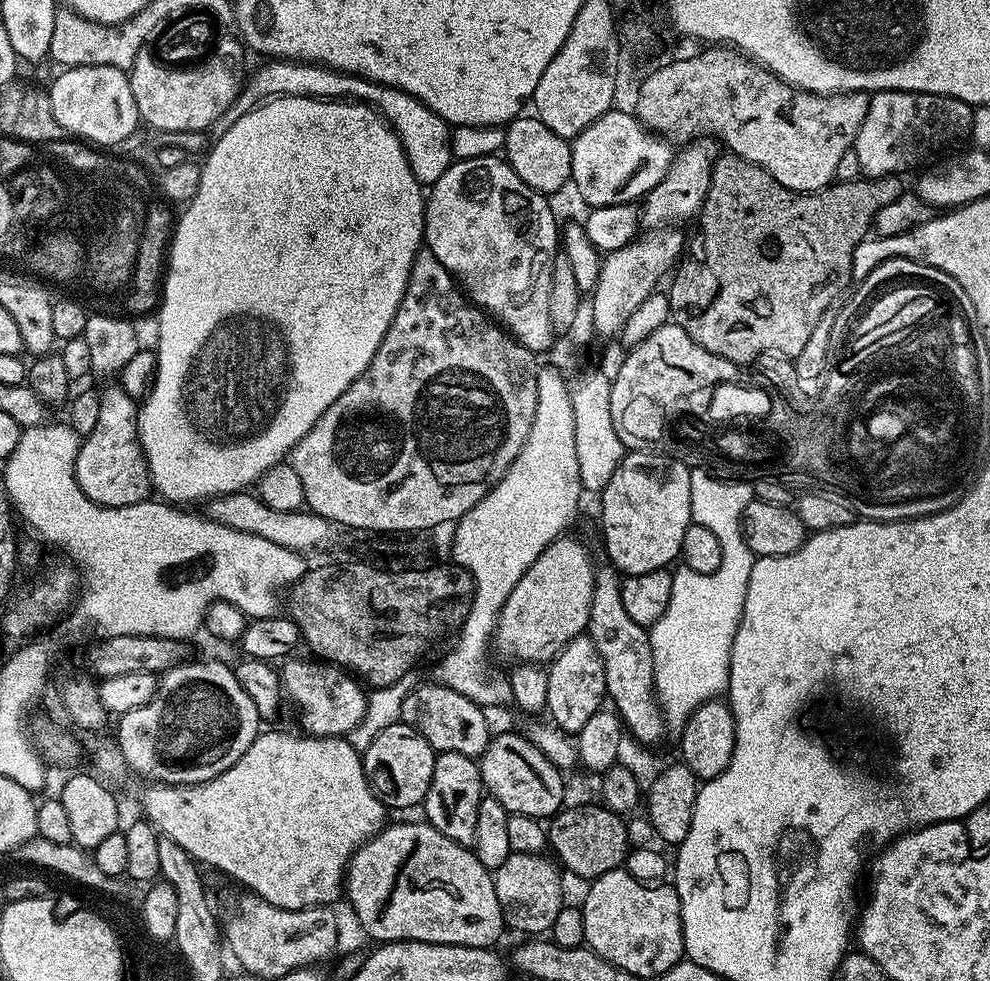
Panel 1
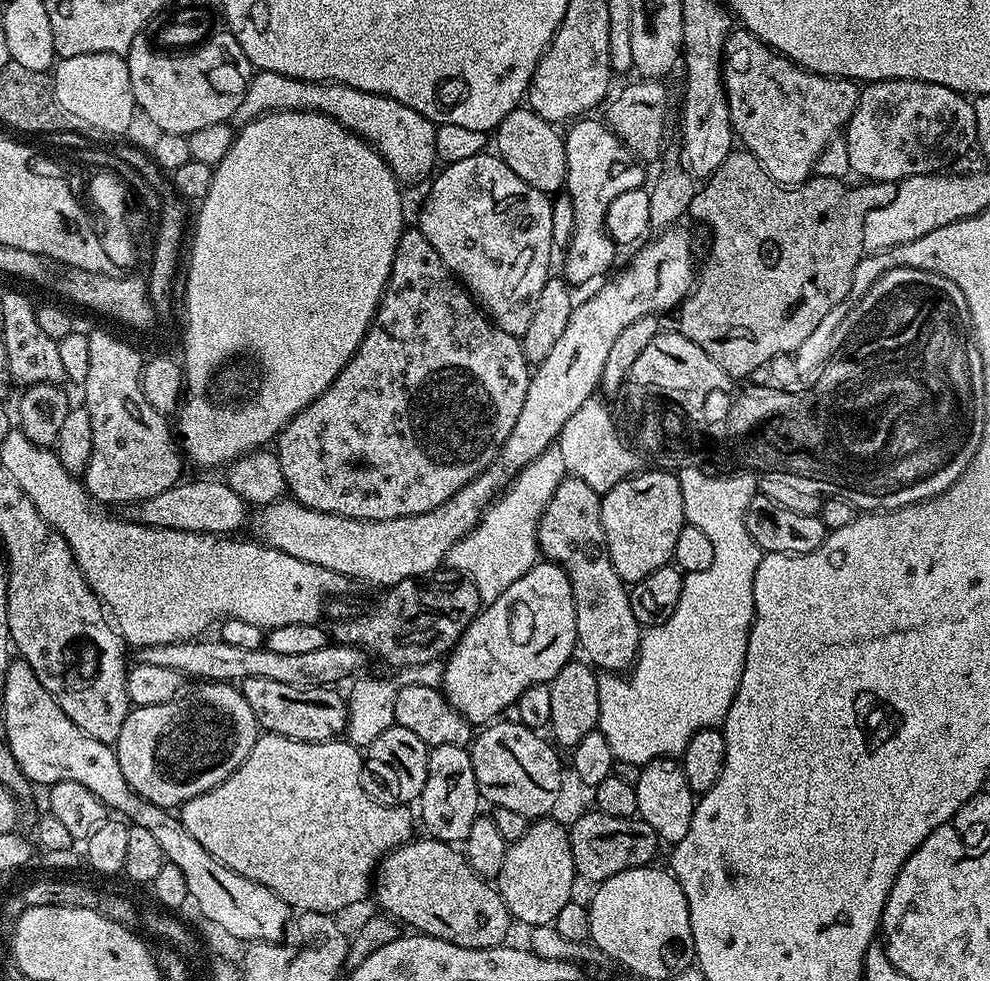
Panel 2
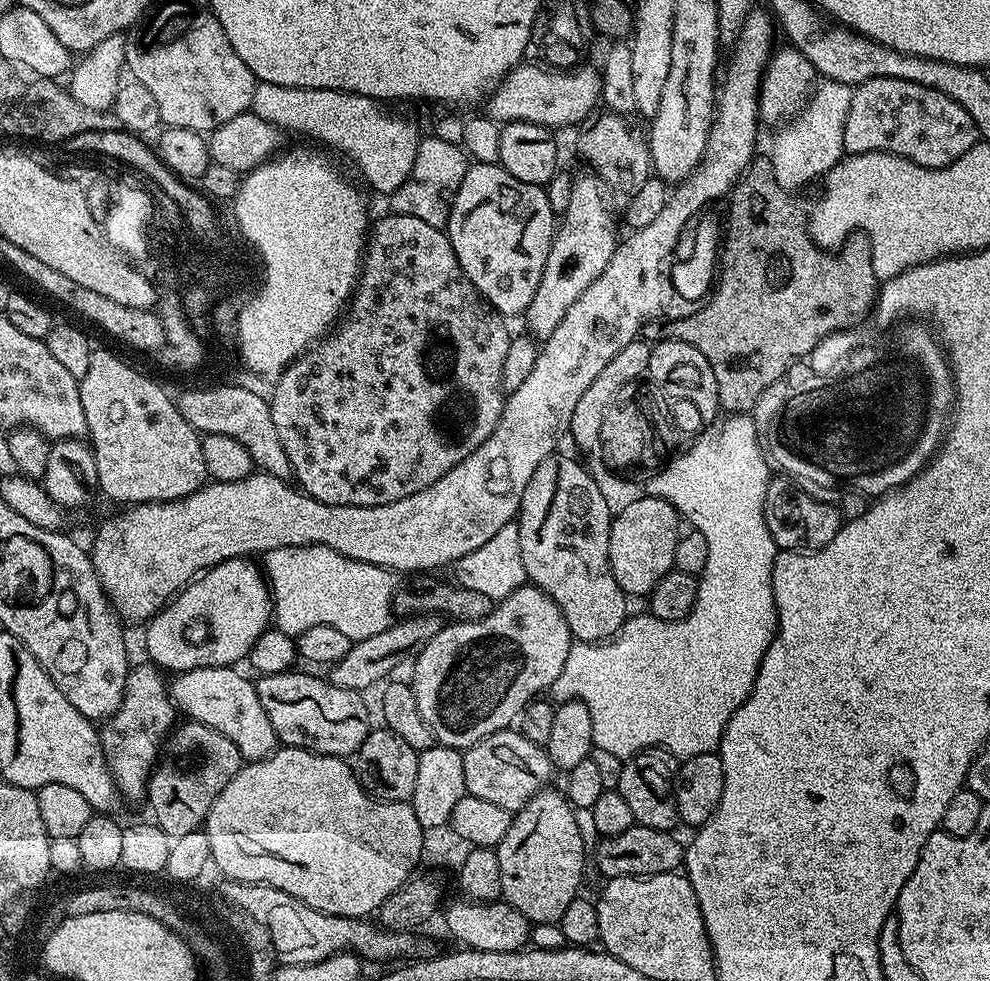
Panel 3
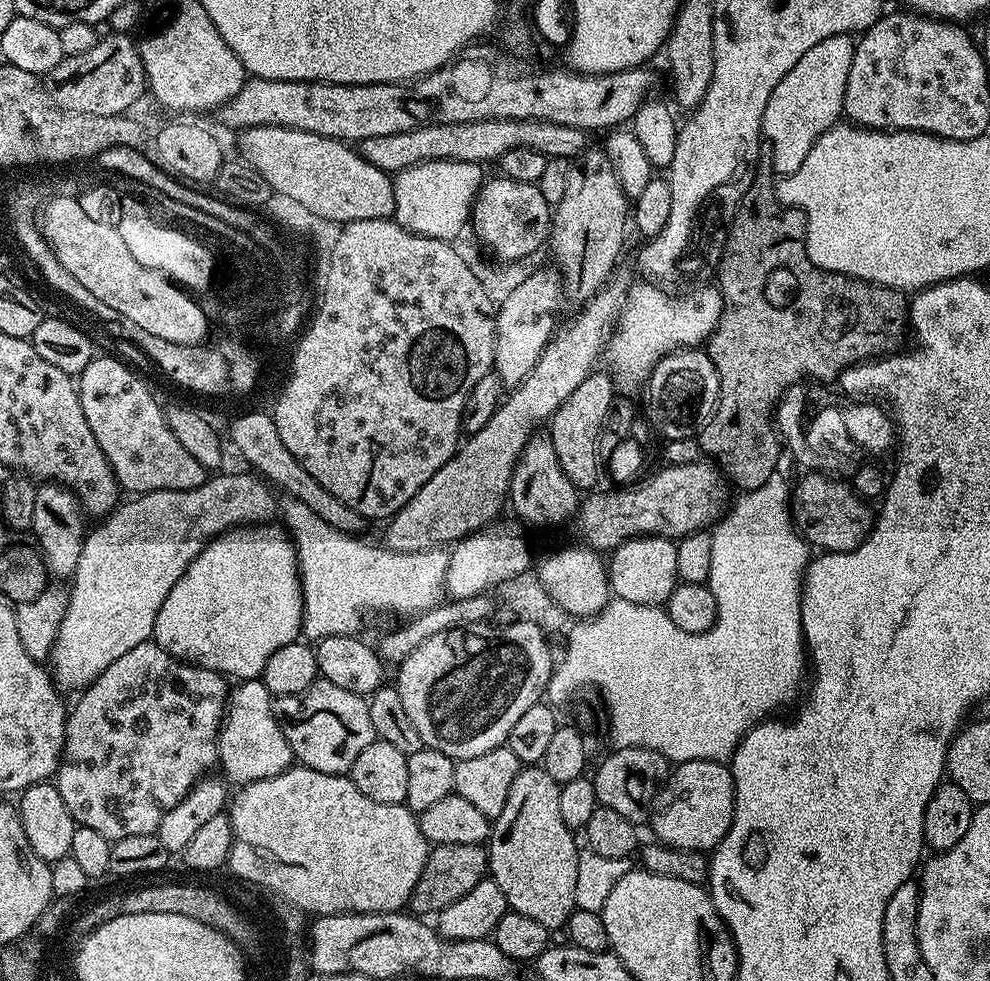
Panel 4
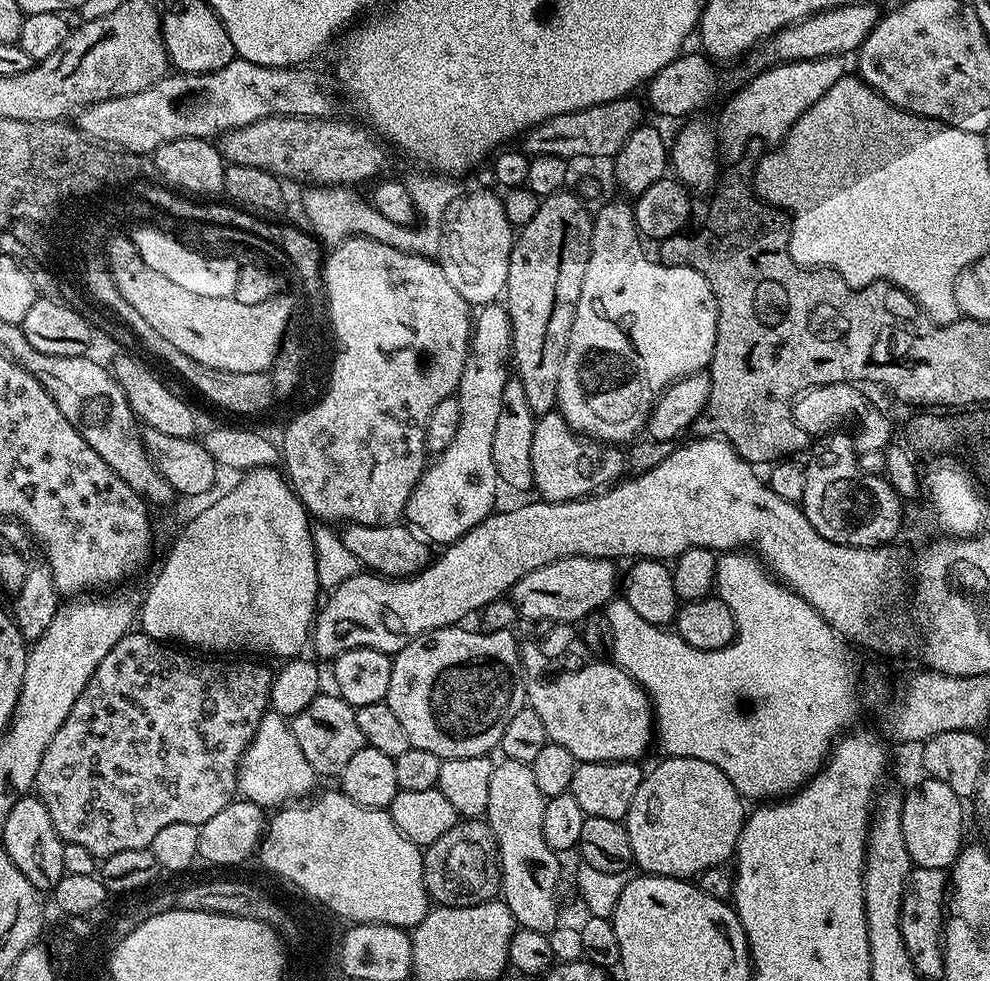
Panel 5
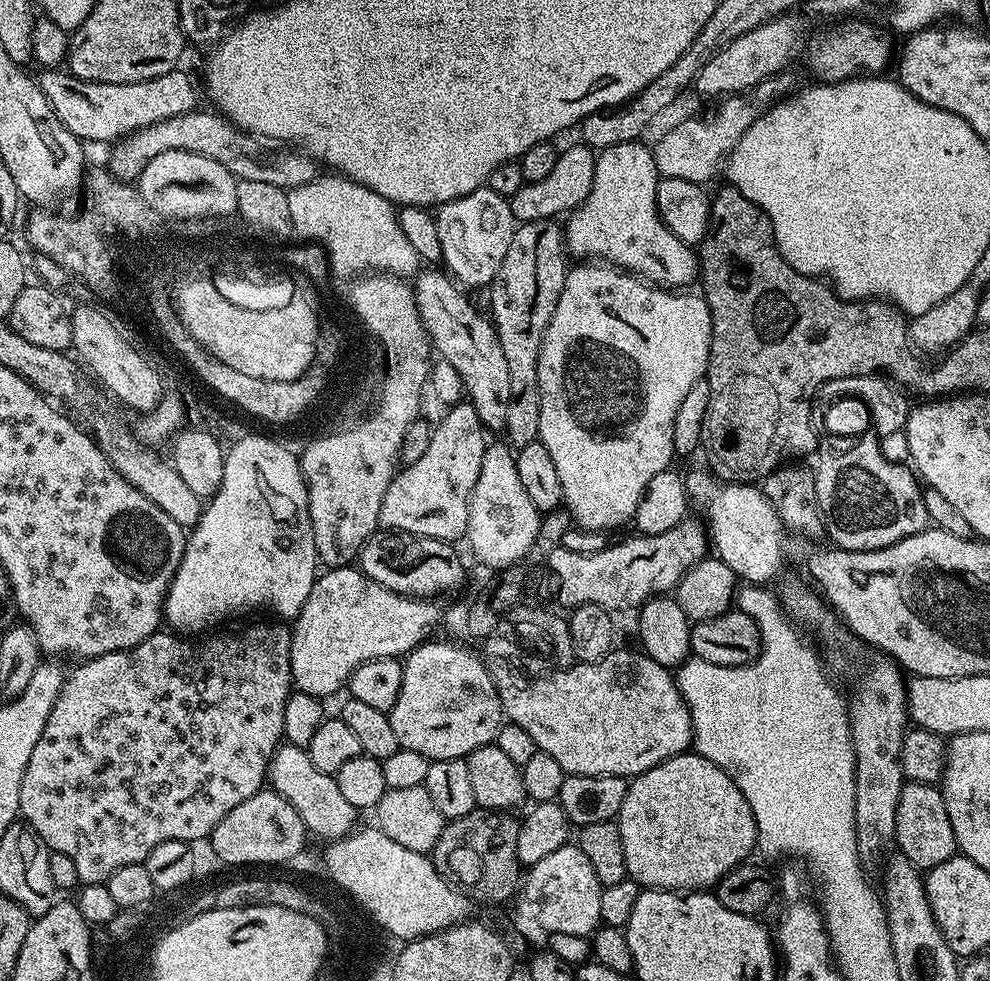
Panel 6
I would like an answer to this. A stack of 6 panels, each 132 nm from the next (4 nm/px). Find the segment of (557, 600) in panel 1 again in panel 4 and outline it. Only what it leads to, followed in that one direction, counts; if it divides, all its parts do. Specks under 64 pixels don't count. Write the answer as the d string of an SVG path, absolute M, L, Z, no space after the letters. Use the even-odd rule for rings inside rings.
M517 618L512 622L513 624L508 624L505 628L488 628L492 626L484 626L479 630L451 628L442 634L434 634L434 638L426 638L426 642L422 642L422 646L418 646L418 650L410 650L407 658L395 669L394 686L398 690L398 698L402 698L402 706L406 709L406 715L410 717L410 722L414 722L425 748L438 750L455 761L478 758L478 754L486 754L486 750L494 750L507 745L508 735L510 729L514 727L514 722L518 722L518 718L522 718L523 712L530 710L530 706L541 703L554 669L554 659L552 660L554 648L539 624Z

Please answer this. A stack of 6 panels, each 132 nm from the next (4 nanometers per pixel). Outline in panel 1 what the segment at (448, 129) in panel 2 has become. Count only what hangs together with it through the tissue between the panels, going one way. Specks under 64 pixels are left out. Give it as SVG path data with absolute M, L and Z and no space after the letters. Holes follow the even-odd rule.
M279 58L269 59L264 62L260 70L241 87L236 93L234 102L222 114L218 114L218 118L214 118L214 122L206 130L207 135L213 141L222 138L222 134L226 134L226 130L230 130L230 126L234 126L234 122L238 122L238 118L242 118L257 104L261 103L265 98L274 96L318 96L321 98L351 98L357 102L372 105L393 128L396 129L396 135L399 136L406 158L410 162L410 170L414 174L416 181L421 186L430 186L434 182L438 182L438 178L442 178L442 174L446 174L448 167L456 160L469 160L470 158L482 158L483 156L497 155L504 146L505 129L495 128L492 124L460 124L453 130L452 136L448 133L448 120L445 117L434 114L434 110L430 110L430 106L426 106L416 96L406 94L401 88L391 88L385 84L376 84L372 80L367 80L361 76L351 76L348 72L339 72L337 68L328 68L317 62L305 62L303 60L282 60Z

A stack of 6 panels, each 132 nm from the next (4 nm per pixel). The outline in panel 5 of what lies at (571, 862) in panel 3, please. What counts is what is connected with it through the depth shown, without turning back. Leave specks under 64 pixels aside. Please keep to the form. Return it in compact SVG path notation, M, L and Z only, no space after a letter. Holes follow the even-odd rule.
M501 759L493 767L490 774L490 798L486 823L492 828L496 839L496 854L500 862L500 896L504 905L514 914L517 925L526 930L538 930L552 934L556 923L560 920L560 904L556 895L560 892L560 860L561 857L544 841L542 834L542 814L546 797L534 782L534 774L530 764Z

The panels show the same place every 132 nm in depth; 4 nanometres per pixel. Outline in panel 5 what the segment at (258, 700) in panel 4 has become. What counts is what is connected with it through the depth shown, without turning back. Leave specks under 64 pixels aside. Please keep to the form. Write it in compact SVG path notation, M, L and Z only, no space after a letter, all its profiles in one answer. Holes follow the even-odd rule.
M265 712L254 738L240 760L239 795L254 802L259 808L274 810L289 801L295 802L307 797L316 783L318 777L314 766L306 762L306 754L302 754L298 741L294 739L291 723L277 712Z

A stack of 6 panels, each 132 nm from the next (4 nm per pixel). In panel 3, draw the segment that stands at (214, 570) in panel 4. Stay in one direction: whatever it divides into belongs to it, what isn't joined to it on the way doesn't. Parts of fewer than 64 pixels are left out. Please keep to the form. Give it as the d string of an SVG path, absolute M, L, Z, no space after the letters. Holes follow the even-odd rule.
M239 556L233 560L224 560L220 564L209 568L207 572L197 576L187 588L180 589L151 620L147 621L146 627L143 629L143 631L145 630L144 644L148 647L147 659L155 664L157 668L167 670L169 673L172 671L172 674L189 672L190 670L198 670L199 668L227 668L229 666L239 665L239 660L243 661L247 657L248 651L254 646L254 642L258 642L260 635L268 631L274 620L272 614L272 594L267 579L262 571L261 565L259 563L252 563L256 562L243 556Z

